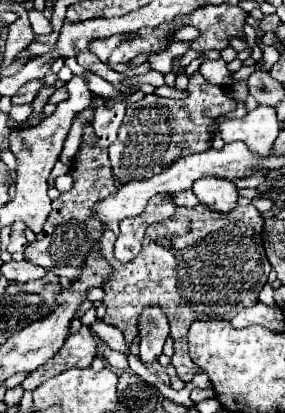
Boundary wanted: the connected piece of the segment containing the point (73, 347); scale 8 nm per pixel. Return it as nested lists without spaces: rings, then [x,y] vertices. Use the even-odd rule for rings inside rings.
[[[82,325],[78,333],[68,333],[68,339],[64,341],[62,349],[46,365],[32,371],[22,381],[22,387],[28,391],[34,391],[44,379],[48,379],[64,369],[90,367],[96,357],[96,349],[98,349],[98,341],[96,341],[92,329],[88,325]]]

